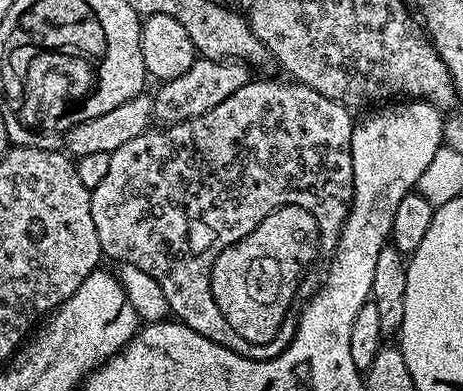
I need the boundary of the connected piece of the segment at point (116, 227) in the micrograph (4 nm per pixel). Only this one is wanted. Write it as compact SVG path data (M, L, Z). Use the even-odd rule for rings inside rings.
M258 79L246 83L244 89L236 89L232 97L220 101L216 109L208 109L208 113L200 113L200 117L192 117L183 123L171 123L163 126L163 131L154 131L147 129L140 137L132 137L125 145L120 145L120 149L110 152L108 161L108 173L104 176L104 181L96 185L90 192L90 204L92 205L92 221L96 221L96 237L100 237L102 254L107 260L118 259L119 264L131 263L136 265L136 269L144 269L148 277L152 277L164 289L164 297L170 306L170 315L179 323L183 323L188 329L200 333L200 337L208 337L208 341L216 341L216 345L224 345L232 349L237 355L243 355L249 359L271 359L277 355L278 347L269 347L267 343L249 343L228 321L224 321L224 313L220 313L220 305L210 292L210 278L212 277L212 265L216 257L228 245L248 237L268 213L272 213L277 207L283 207L285 203L295 203L312 213L318 222L318 230L321 238L330 242L330 245L337 244L343 225L346 224L346 218L350 212L350 207L354 203L354 174L352 173L352 133L354 132L355 120L350 119L351 112L342 104L316 93L303 83L285 81L286 83L277 83L274 79Z

